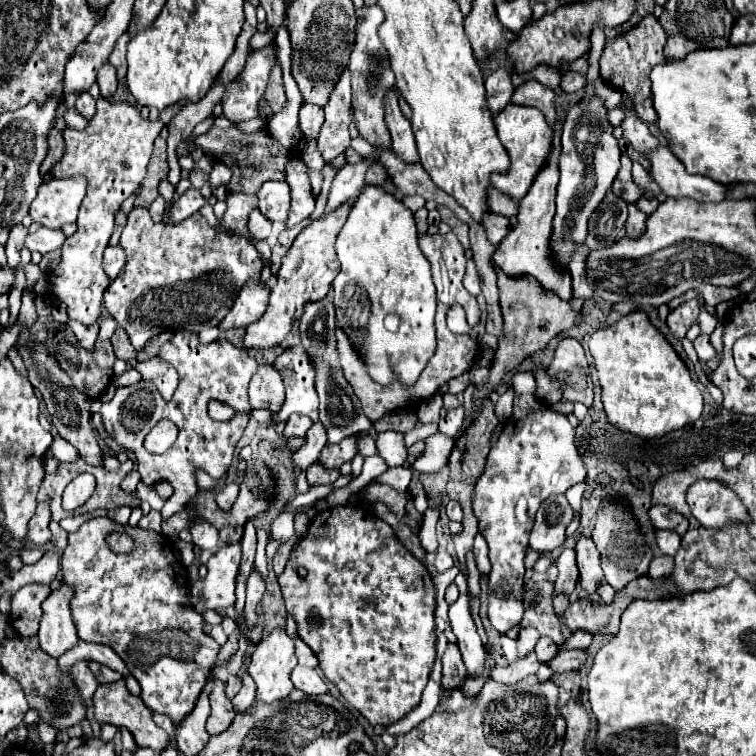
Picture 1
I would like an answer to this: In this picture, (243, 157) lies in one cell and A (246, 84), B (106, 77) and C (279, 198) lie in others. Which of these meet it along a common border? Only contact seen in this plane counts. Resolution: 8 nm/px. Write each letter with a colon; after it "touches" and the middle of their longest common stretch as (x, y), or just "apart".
A: touches (228, 120)
B: apart
C: touches (273, 180)

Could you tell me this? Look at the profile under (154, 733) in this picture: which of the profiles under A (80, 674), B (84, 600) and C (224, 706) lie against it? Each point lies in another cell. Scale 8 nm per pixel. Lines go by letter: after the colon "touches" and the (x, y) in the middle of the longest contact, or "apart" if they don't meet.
A: touches (95, 692)
B: touches (145, 704)
C: apart

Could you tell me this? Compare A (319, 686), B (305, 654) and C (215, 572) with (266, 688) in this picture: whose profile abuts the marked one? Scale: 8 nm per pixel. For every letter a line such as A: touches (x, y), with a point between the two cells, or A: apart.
A: touches (290, 679)
B: touches (295, 652)
C: apart

